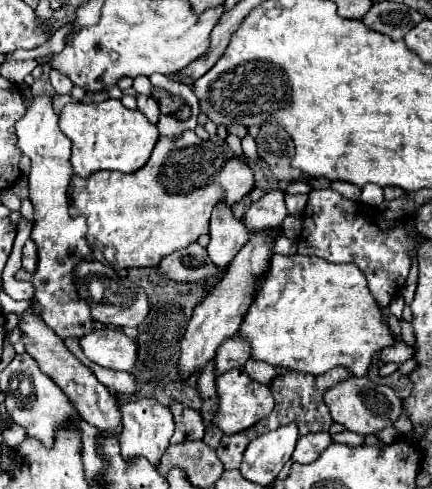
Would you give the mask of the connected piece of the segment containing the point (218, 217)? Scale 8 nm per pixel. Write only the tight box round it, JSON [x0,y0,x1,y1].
[208,204,250,270]

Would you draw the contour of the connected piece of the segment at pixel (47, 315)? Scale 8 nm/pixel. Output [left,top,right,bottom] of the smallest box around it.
[16,94,94,338]

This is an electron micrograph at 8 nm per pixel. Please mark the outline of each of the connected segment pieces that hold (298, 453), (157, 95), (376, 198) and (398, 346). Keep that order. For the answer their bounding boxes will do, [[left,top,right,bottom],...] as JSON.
[[292,432,332,464],[152,88,184,114],[360,184,384,206],[382,342,414,364]]

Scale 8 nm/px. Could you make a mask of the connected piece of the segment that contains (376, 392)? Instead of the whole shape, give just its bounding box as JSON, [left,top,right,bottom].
[324,376,402,436]

